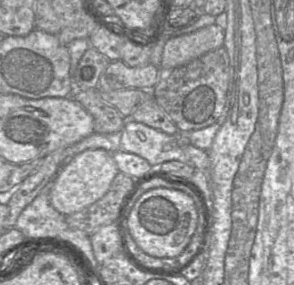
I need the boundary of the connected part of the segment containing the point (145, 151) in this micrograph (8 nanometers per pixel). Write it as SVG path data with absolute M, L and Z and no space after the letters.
M127 120L121 131L119 150L136 154L146 159L151 166L157 166L172 160L189 163L187 156L182 150L182 143L178 140L178 134L169 135L163 131L133 120Z

